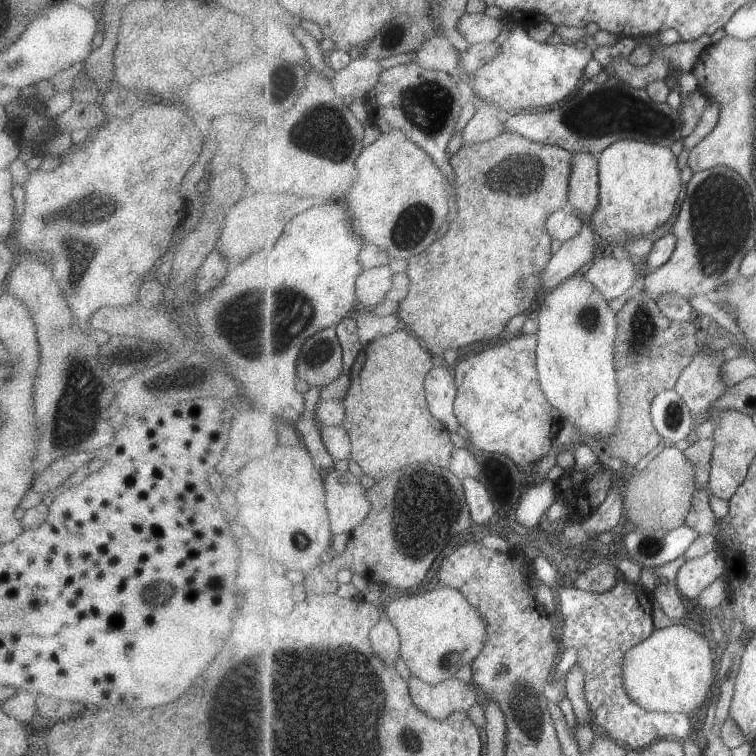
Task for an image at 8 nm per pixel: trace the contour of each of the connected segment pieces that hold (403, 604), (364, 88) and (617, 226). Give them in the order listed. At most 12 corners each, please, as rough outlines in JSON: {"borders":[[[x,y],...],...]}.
{"borders":[[[459,590],[388,593],[401,657],[427,684],[483,652],[487,622]],[[353,59],[333,84],[339,96],[367,97],[387,70],[380,60]],[[671,148],[599,159],[595,230],[612,246],[663,226],[683,190]]]}

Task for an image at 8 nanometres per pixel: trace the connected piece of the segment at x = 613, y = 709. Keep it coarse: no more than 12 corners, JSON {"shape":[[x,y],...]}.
{"shape":[[562,588],[561,649],[585,670],[596,729],[628,750],[691,739],[639,706],[625,656],[656,631],[654,592]]}

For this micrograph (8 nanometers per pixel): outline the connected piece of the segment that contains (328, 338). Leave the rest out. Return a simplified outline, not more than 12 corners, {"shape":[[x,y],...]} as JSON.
{"shape":[[336,327],[311,336],[298,360],[302,387],[343,374]]}

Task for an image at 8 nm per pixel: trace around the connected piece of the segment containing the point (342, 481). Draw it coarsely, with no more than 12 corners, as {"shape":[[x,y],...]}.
{"shape":[[348,470],[326,475],[334,536],[351,534],[373,508],[368,489]]}

